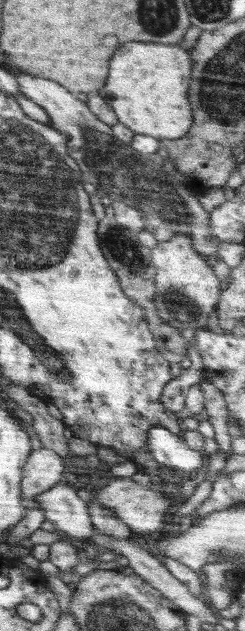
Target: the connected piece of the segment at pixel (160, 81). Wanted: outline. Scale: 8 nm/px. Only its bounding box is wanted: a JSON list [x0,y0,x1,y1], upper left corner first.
[96,44,193,139]

